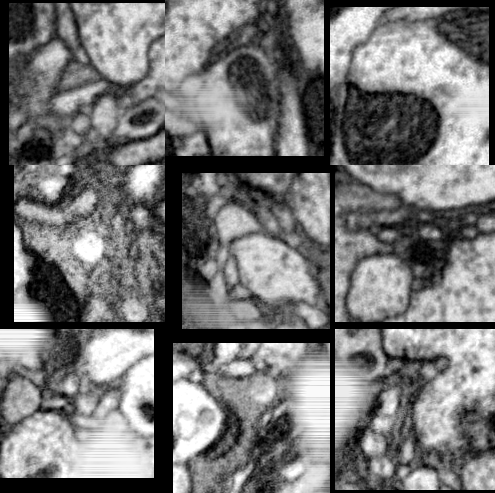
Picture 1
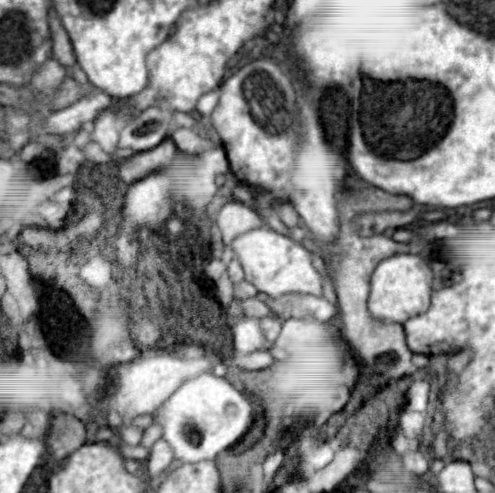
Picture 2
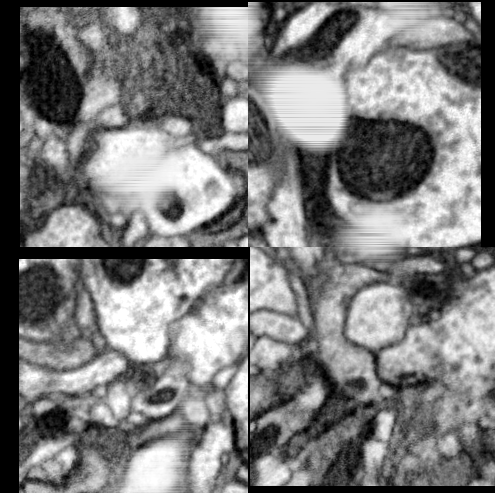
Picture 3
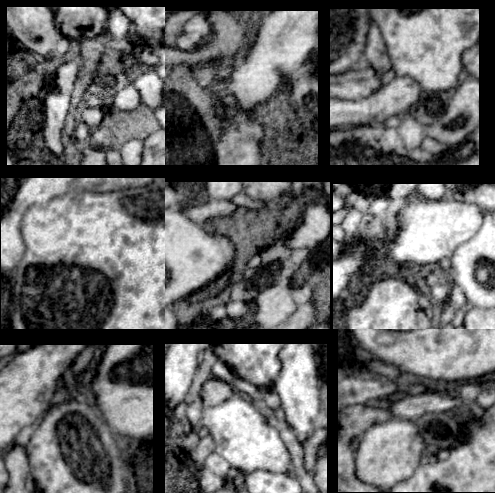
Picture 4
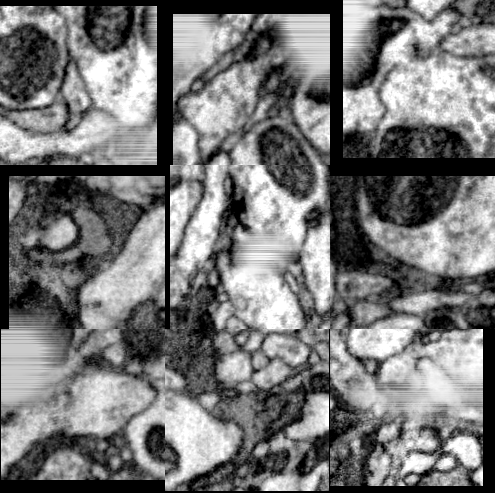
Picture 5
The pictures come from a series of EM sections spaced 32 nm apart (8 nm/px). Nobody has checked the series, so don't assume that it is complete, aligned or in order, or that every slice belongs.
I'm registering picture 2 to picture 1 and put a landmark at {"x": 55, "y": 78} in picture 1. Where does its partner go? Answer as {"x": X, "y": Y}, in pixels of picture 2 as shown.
{"x": 54, "y": 96}

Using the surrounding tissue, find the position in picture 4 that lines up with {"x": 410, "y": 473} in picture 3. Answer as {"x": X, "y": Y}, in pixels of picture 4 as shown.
{"x": 92, "y": 127}

